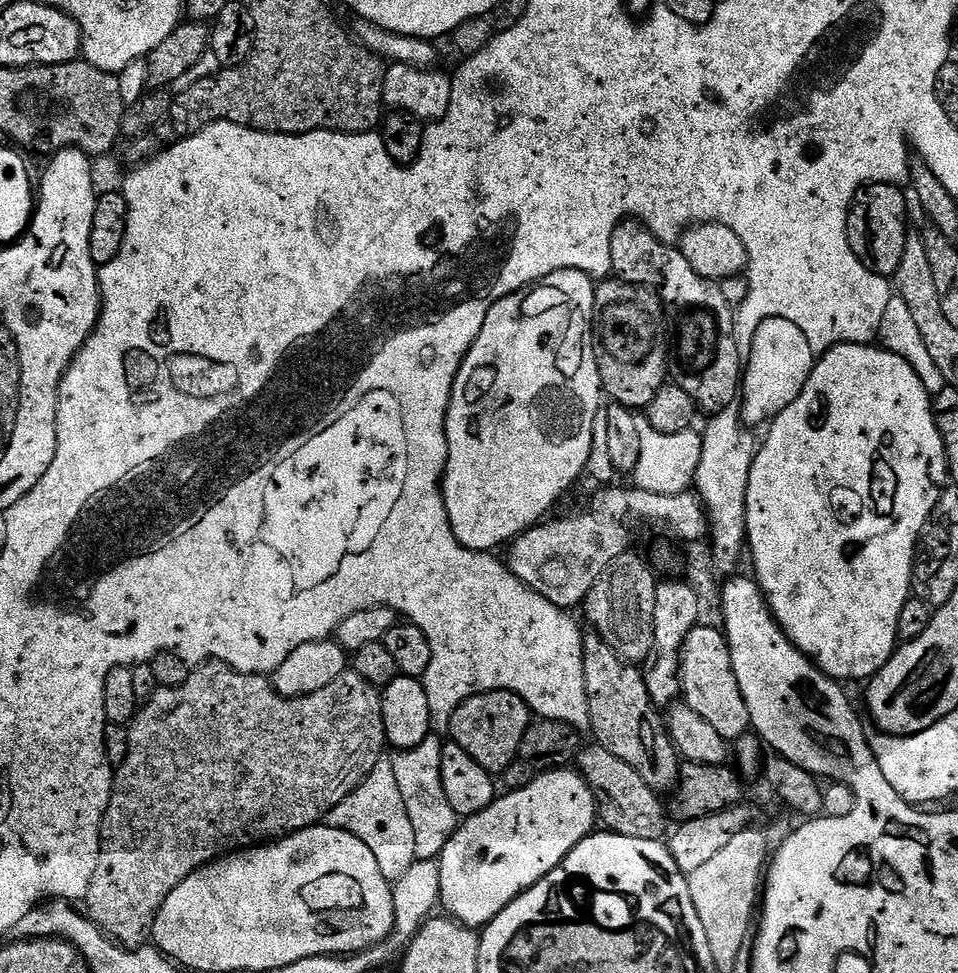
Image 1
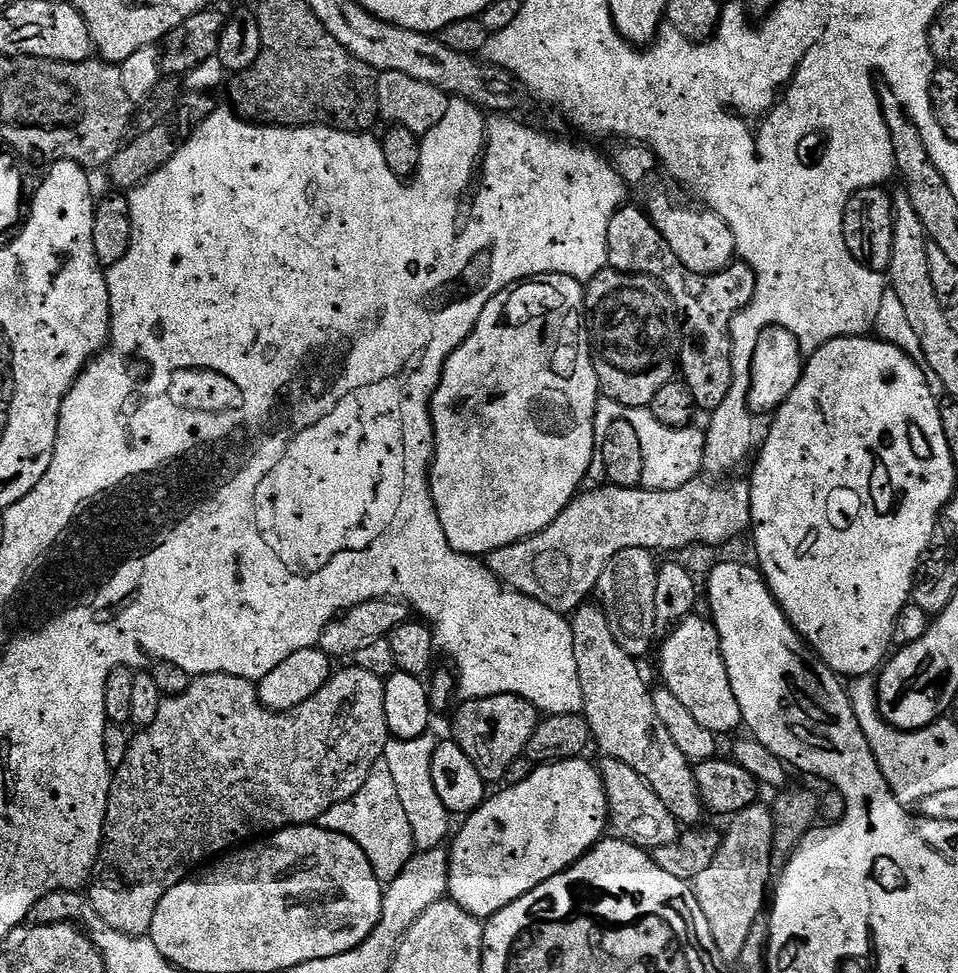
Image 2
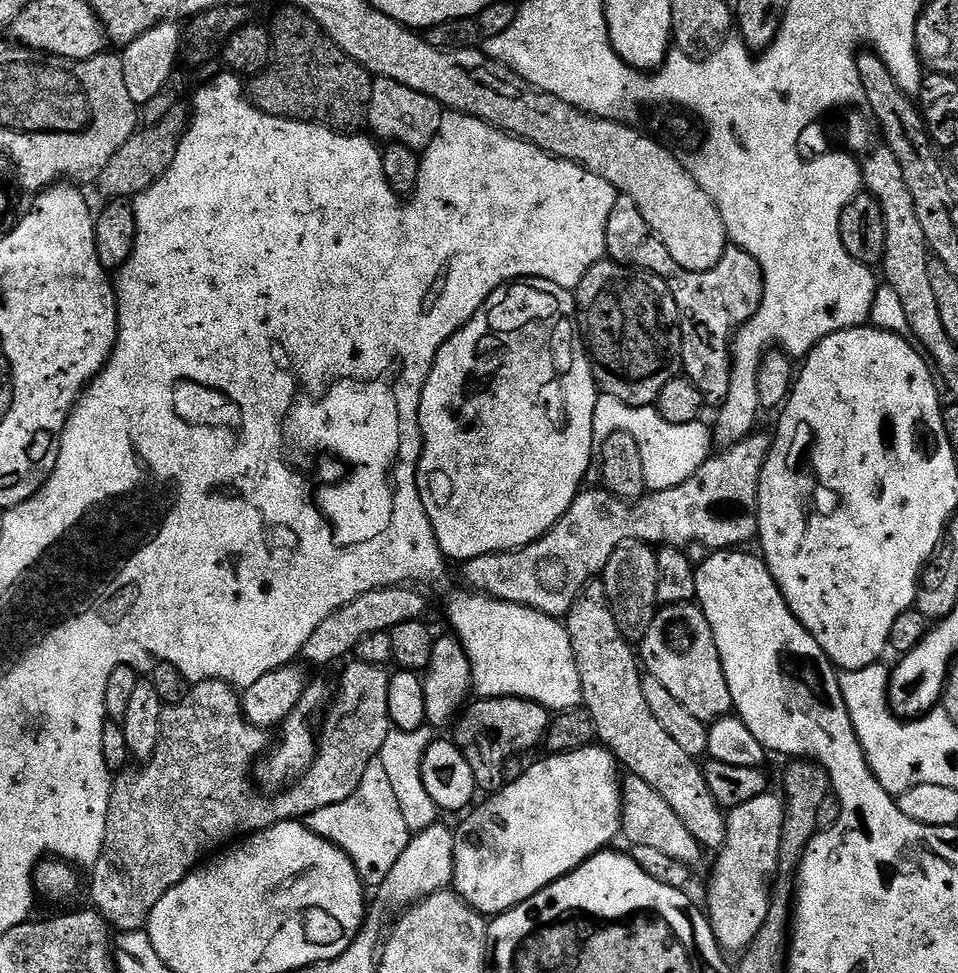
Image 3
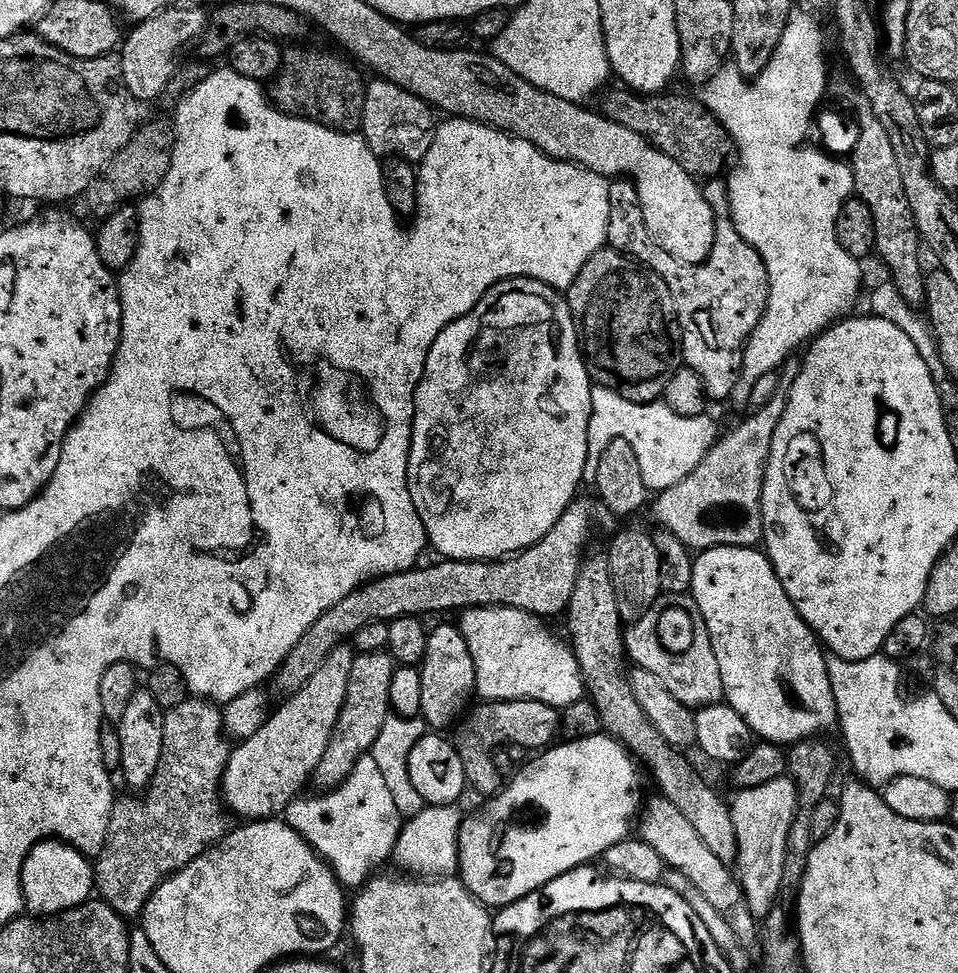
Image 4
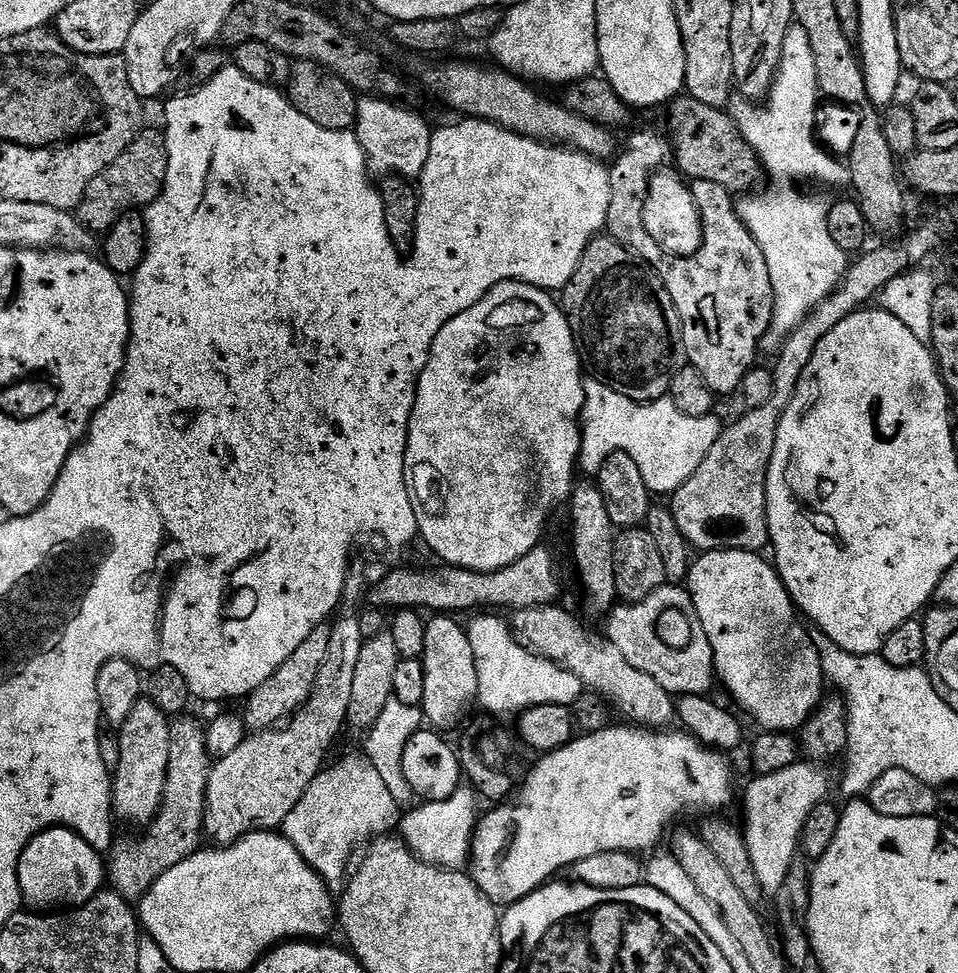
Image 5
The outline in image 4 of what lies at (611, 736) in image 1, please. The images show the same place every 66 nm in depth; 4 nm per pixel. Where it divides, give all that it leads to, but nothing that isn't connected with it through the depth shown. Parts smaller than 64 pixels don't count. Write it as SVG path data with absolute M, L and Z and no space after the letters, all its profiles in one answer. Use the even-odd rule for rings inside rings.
M585 555L578 570L578 582L574 582L574 594L568 603L566 619L570 646L576 653L576 661L584 676L587 695L598 706L598 714L604 723L603 731L623 744L633 757L656 779L659 795L669 800L694 826L703 844L723 864L735 865L738 854L738 836L734 834L732 809L698 773L692 769L685 753L673 748L654 730L654 726L634 698L629 673L624 672L626 649L624 647L625 625L618 614L618 594L614 594L614 578L610 574L607 555Z

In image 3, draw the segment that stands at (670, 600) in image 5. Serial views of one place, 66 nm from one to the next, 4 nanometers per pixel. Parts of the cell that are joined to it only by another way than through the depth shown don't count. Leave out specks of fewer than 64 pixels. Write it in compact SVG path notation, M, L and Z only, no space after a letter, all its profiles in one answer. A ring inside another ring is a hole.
M669 604L666 612L672 615L676 628L684 632L684 645L675 648L664 641L664 616L658 614L654 622L650 622L650 630L646 630L643 640L638 644L638 660L647 675L658 678L694 718L705 722L721 720L733 711L730 698L730 686L726 686L726 674L722 670L725 662L720 656L720 648L714 642L714 634L710 630L710 622L706 622L704 611L699 604Z

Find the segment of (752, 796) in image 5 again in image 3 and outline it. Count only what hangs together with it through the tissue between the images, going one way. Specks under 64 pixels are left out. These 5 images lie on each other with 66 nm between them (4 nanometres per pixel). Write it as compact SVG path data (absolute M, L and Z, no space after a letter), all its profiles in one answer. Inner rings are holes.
M772 795L750 798L750 802L742 802L742 806L727 813L726 842L718 849L717 856L720 857L708 880L706 915L712 923L716 941L728 954L744 953L766 922L768 899L772 897L772 882L778 870L778 850L784 821L783 799Z

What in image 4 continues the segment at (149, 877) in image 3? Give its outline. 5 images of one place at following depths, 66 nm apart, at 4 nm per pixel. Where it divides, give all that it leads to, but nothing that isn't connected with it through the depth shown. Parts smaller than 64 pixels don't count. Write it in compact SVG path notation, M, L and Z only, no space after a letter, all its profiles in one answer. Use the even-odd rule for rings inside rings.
M380 651L380 652L370 652L366 653L364 655L357 655L356 661L354 662L354 670L350 670L350 690L346 694L346 706L342 710L342 714L338 718L338 726L334 730L334 734L330 738L330 746L326 750L326 754L322 758L322 762L318 766L318 770L316 771L315 777L314 777L314 784L317 784L317 789L320 790L331 790L334 788L337 788L339 784L344 784L349 778L350 774L354 770L354 766L358 761L360 761L363 756L369 755L371 753L372 747L377 744L378 742L378 736L382 734L384 729L386 728L386 725L389 723L387 722L388 716L390 717L390 709L392 706L392 703L390 702L390 682L394 678L394 674L396 673L398 665L395 660L392 659L391 656L388 655L387 651ZM189 698L182 702L182 706L165 711L162 762L158 762L152 783L141 795L145 795L141 800L128 796L125 800L124 797L117 799L113 804L106 846L94 860L95 891L99 899L116 911L117 916L139 917L148 907L148 899L156 893L159 884L190 866L190 862L225 839L230 824L224 821L226 808L222 803L222 781L230 757L232 748L224 731L224 713L212 701Z

